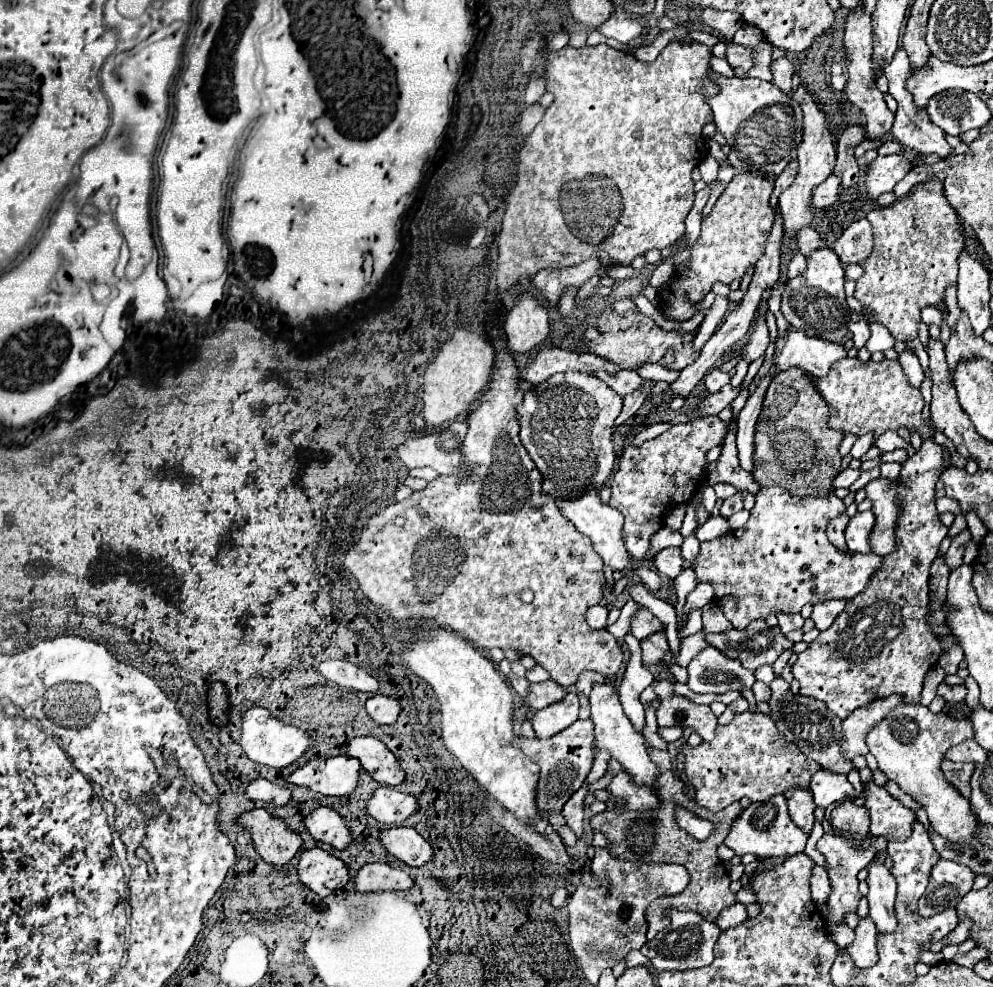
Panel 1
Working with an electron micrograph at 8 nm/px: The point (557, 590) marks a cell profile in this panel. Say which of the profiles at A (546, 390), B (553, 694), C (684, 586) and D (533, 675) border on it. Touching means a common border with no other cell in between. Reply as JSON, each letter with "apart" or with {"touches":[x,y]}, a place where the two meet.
{"A":{"touches":[528,451]},"B":{"touches":[558,683]},"C":"apart","D":{"touches":[545,669]}}

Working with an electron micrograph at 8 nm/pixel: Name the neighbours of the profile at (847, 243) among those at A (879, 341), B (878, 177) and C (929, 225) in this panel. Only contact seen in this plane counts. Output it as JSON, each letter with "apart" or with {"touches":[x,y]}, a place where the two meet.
{"A":"apart","B":"apart","C":{"touches":[872,239]}}

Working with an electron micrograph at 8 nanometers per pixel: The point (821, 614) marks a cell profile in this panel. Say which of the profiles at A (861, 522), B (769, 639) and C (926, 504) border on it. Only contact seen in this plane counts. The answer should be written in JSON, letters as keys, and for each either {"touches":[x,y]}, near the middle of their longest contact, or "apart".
{"A":"apart","B":"apart","C":{"touches":[836,616]}}

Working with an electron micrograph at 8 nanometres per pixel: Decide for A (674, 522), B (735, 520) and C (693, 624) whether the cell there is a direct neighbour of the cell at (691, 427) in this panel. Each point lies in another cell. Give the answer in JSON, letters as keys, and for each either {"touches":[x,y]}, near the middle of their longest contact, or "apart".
{"A":{"touches":[672,508]},"B":"apart","C":"apart"}

